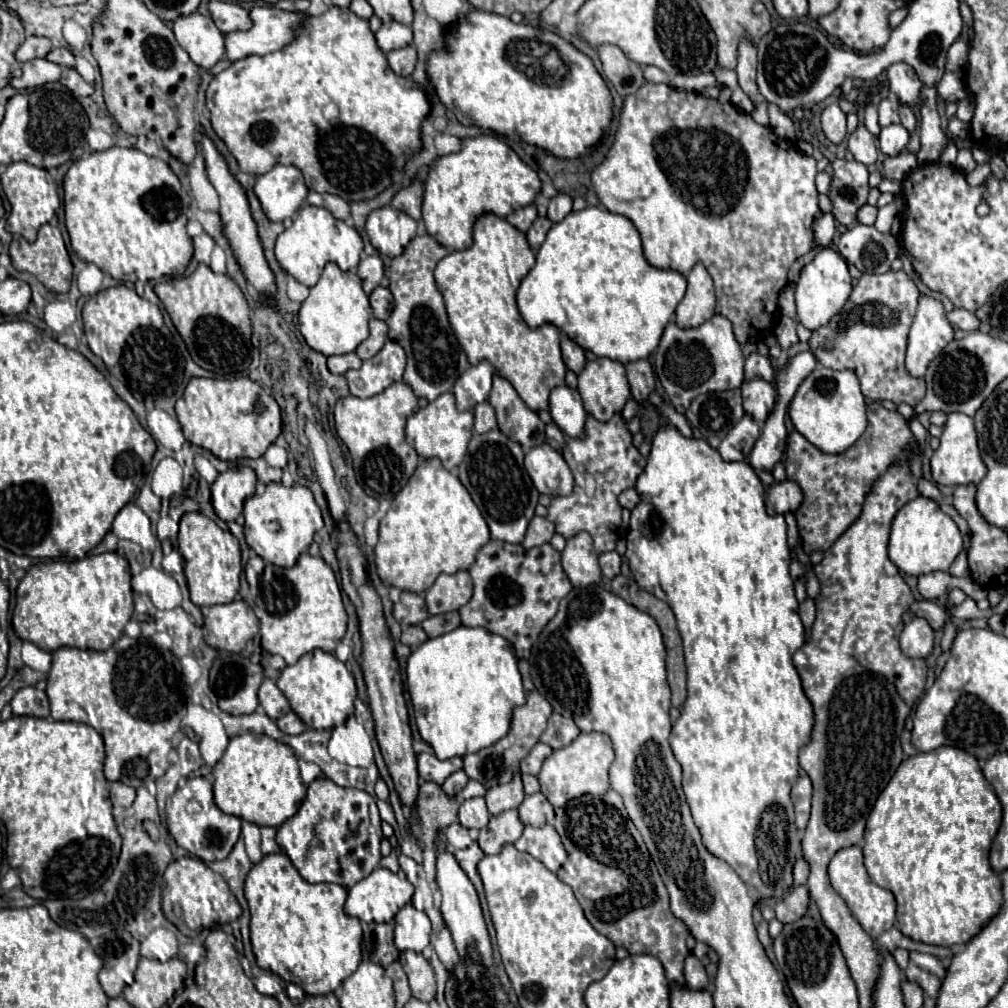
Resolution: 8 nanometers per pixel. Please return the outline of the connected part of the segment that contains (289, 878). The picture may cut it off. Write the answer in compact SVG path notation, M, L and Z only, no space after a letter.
M284 852L266 854L244 880L250 908L250 938L256 964L298 984L306 994L334 992L360 964L360 920L344 912L346 888L306 882Z

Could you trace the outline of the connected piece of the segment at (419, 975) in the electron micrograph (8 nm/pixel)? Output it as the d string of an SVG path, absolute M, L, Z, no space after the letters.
M400 952L400 964L410 980L410 990L414 998L420 998L422 1002L430 1002L436 996L436 980L434 970L430 962L420 952Z

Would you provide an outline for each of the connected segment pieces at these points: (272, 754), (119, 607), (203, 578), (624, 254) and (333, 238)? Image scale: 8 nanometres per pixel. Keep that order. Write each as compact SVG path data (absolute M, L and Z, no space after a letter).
M240 734L244 740L230 740L224 756L212 770L213 794L218 808L258 826L280 826L296 814L306 796L294 750L264 734Z
M116 552L72 562L38 562L16 588L16 606L12 612L14 632L46 652L54 652L62 646L108 650L122 636L134 612L130 578L126 558Z
M201 512L184 514L180 518L178 532L178 550L184 556L184 574L188 580L190 598L196 606L212 606L212 604L228 604L238 594L240 576L243 570L240 544L228 530L222 530L214 520L204 518Z
M590 206L580 212L570 212L564 220L556 222L548 230L546 240L536 254L534 268L522 278L518 286L516 302L524 322L530 328L554 324L584 350L592 350L596 356L606 356L626 364L648 358L656 350L662 330L684 294L686 278L678 270L662 270L646 262L640 234L628 218L598 206Z
M304 204L294 218L294 224L276 240L276 260L284 272L306 286L314 286L326 262L338 264L342 270L354 270L362 256L362 238L344 220L334 218L326 208Z

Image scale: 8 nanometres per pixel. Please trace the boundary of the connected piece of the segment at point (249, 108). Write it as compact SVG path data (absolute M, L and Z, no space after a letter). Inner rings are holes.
M330 6L330 10L326 10L320 16L304 18L302 24L296 28L294 40L286 48L264 54L264 56L242 58L238 62L232 62L230 68L216 74L214 80L210 82L208 90L206 90L206 108L212 112L210 122L212 122L214 132L224 140L224 144L228 146L232 156L238 160L240 170L260 176L260 174L266 174L276 164L290 164L290 166L296 166L304 174L306 186L310 190L336 194L336 196L340 196L340 198L344 198L348 202L374 198L376 194L380 194L382 190L386 190L392 184L392 174L402 172L406 160L414 154L408 148L410 132L416 132L420 128L420 124L424 122L424 118L428 116L428 112L430 112L430 104L428 104L424 92L418 88L418 84L412 78L400 78L400 76L392 74L392 68L388 66L384 52L376 46L376 38L372 34L368 22L364 18L356 18L356 14L352 14L348 8L338 8L338 6ZM328 104L336 106L338 112L334 116L326 116L326 106Z

